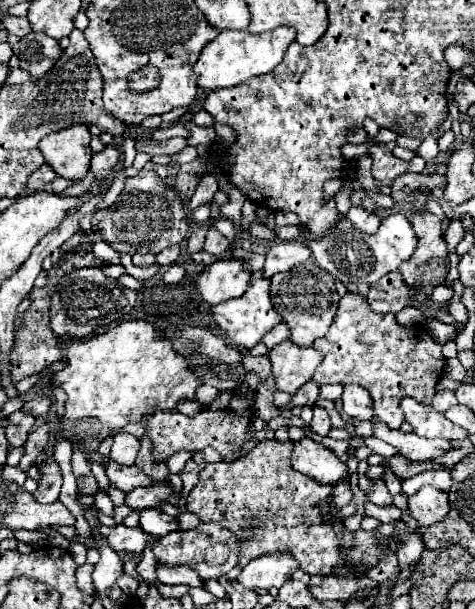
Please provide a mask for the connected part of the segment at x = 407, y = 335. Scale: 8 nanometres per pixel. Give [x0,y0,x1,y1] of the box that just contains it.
[314,294,444,428]

